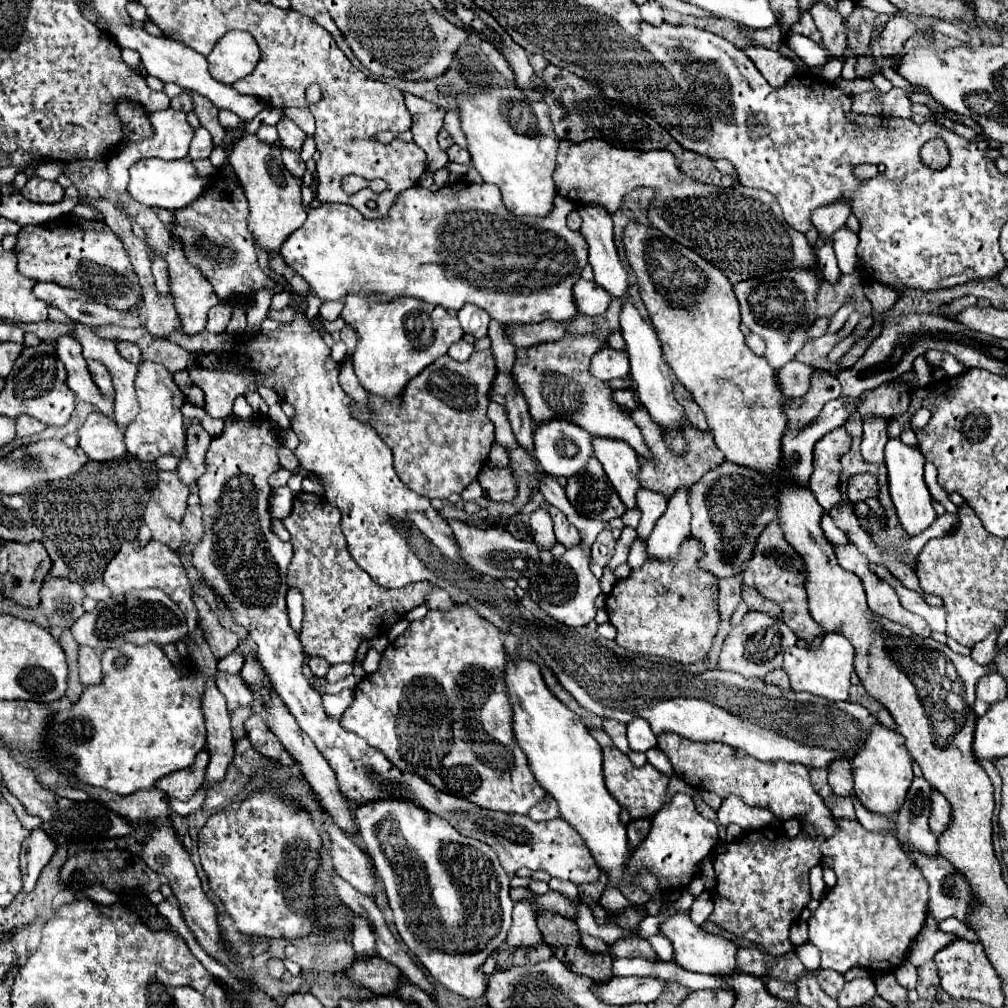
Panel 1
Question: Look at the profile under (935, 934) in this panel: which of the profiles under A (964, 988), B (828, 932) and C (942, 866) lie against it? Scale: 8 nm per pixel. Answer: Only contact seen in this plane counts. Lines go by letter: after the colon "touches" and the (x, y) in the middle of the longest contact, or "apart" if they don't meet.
A: touches (946, 946)
B: touches (916, 936)
C: touches (932, 917)

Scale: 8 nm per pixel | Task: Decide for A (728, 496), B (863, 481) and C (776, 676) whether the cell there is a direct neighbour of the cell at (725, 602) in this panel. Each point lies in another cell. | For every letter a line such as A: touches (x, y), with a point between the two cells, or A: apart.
A: touches (729, 576)
B: apart
C: apart

